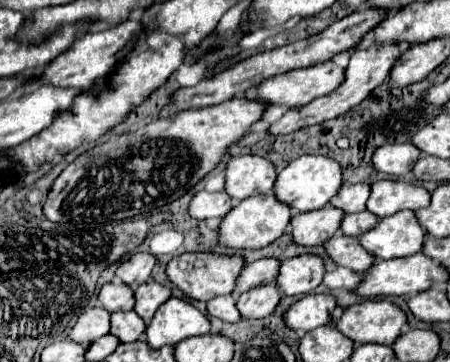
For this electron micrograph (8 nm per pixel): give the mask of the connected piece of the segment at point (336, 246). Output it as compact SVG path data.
M334 235L324 243L326 255L340 267L346 267L356 273L366 273L368 265L372 265L372 257L360 249L358 237L346 237L346 235Z

